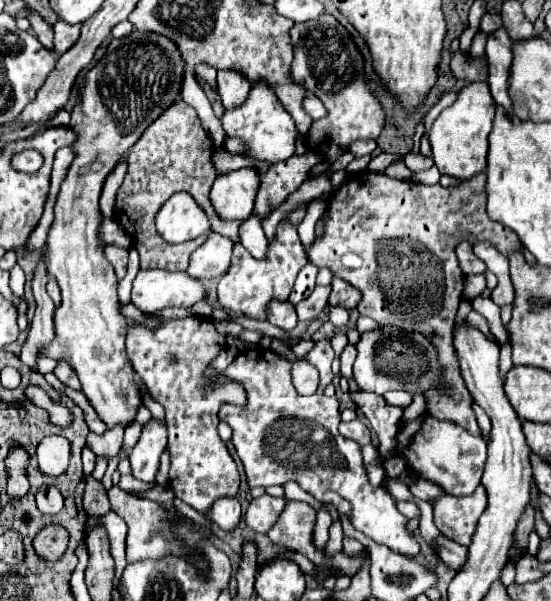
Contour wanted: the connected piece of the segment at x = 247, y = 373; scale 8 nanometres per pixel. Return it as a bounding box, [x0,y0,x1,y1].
[204,338,420,556]

